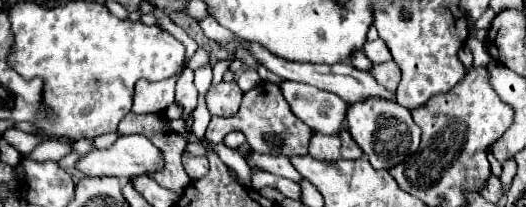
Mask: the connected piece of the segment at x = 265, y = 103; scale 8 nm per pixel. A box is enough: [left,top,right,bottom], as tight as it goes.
[205,83,311,157]

